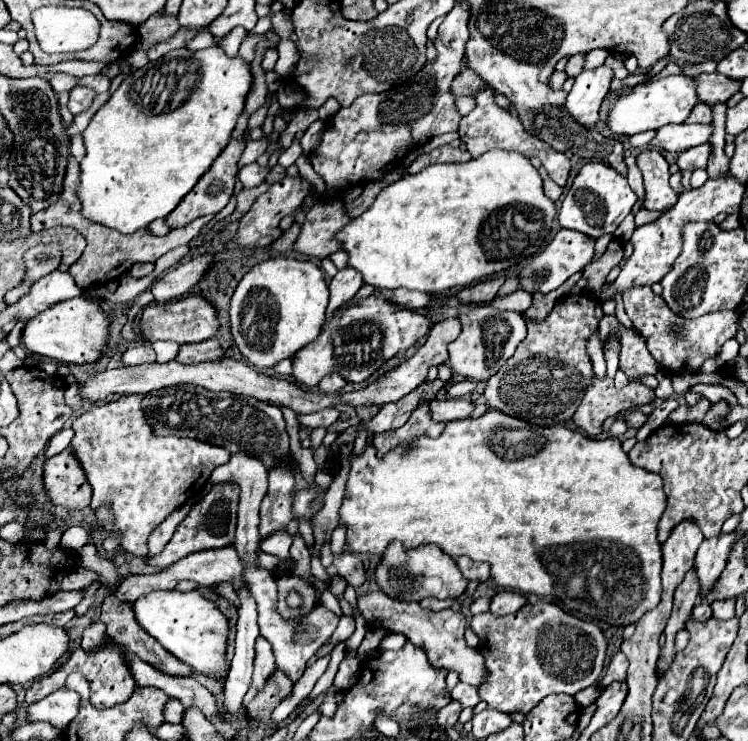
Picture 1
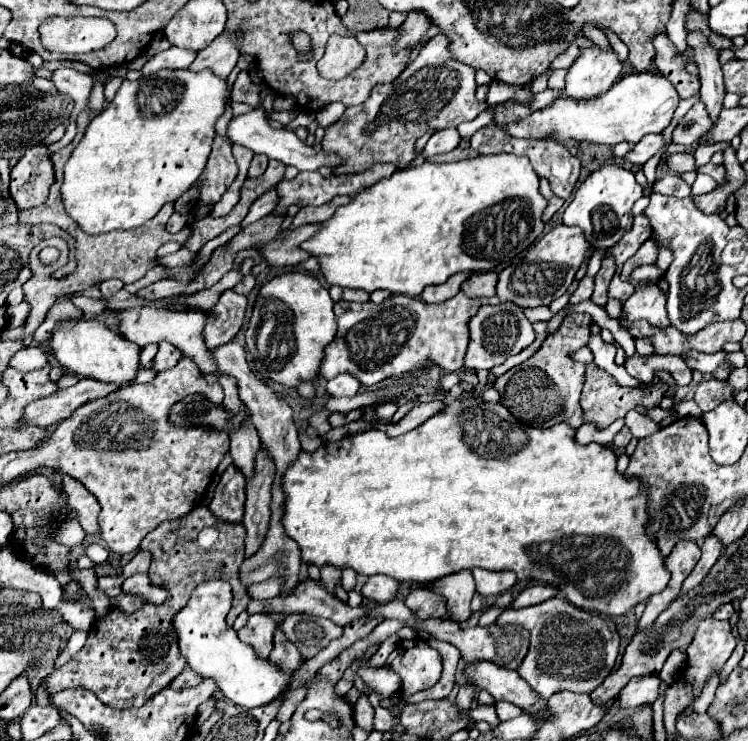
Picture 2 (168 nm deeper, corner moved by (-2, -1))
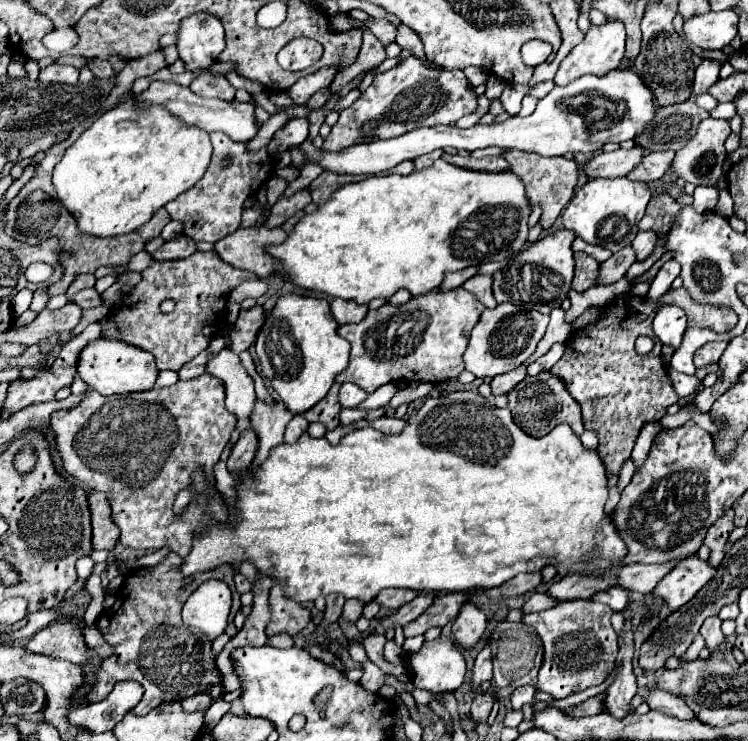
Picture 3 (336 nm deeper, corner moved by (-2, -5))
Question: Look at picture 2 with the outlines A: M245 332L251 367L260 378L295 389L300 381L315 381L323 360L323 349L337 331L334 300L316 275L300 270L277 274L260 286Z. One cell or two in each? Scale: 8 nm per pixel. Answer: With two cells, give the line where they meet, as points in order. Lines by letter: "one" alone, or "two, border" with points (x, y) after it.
A: one

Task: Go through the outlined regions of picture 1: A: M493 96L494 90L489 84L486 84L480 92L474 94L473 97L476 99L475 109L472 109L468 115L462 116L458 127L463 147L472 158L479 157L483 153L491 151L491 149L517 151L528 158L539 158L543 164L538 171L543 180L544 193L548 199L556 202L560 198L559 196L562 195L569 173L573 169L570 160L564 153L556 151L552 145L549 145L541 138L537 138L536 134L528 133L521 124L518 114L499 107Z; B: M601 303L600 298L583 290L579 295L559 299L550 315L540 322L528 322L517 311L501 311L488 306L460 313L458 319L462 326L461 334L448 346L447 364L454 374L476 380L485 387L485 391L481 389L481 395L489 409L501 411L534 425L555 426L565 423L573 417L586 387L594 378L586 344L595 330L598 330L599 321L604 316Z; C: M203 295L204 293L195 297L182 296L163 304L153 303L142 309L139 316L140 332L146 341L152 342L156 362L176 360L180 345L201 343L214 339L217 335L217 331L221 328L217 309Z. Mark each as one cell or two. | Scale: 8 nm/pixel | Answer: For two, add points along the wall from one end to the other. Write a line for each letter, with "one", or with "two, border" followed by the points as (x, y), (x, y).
A: two, border (543, 166), (547, 174), (562, 188)
B: two, border (527, 321), (525, 323), (527, 332), (524, 339), (516, 347), (512, 355), (481, 383)
C: two, border (152, 342), (158, 339), (166, 339), (173, 340), (179, 345)

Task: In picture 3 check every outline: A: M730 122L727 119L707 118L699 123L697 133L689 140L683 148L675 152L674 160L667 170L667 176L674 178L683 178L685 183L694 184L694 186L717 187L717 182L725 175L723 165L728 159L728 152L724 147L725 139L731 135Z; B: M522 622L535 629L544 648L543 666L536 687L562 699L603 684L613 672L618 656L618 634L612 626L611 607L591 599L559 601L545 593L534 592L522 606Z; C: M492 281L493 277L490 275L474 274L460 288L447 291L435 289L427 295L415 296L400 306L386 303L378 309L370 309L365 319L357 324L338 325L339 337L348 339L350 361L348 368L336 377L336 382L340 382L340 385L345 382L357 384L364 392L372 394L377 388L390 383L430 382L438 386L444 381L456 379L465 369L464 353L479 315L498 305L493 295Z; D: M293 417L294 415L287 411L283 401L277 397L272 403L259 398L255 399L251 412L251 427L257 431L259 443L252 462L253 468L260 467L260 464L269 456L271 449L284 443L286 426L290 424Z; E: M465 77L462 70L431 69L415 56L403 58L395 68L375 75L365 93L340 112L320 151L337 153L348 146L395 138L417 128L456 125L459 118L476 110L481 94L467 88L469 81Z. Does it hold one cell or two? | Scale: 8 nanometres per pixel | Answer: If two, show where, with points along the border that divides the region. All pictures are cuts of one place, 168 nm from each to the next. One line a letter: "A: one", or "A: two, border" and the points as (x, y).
A: one
B: two, border (560, 602), (540, 611), (524, 614)
C: two, border (461, 287), (473, 294), (486, 308)
D: one
E: one

